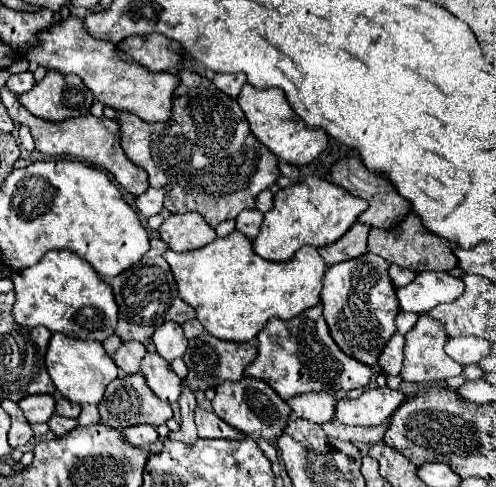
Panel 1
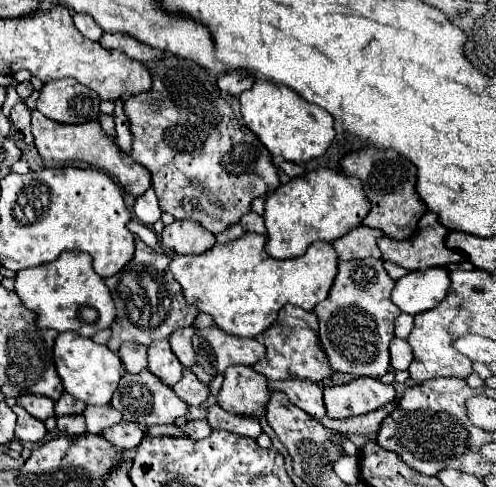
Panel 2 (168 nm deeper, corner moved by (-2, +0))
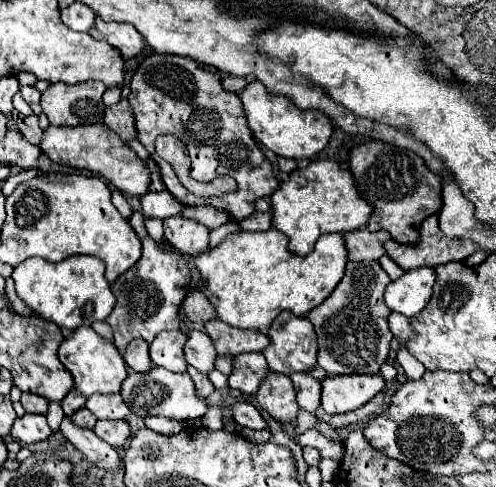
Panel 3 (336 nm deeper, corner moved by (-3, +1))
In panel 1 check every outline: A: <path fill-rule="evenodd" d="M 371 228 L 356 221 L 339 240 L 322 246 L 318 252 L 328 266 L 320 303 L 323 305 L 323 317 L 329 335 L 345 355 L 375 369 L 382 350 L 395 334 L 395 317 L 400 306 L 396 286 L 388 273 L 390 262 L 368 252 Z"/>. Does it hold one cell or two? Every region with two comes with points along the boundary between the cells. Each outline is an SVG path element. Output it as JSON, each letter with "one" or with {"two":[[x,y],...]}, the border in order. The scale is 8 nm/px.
{"A":{"two":[[367,252],[359,257],[338,261],[328,266]]}}

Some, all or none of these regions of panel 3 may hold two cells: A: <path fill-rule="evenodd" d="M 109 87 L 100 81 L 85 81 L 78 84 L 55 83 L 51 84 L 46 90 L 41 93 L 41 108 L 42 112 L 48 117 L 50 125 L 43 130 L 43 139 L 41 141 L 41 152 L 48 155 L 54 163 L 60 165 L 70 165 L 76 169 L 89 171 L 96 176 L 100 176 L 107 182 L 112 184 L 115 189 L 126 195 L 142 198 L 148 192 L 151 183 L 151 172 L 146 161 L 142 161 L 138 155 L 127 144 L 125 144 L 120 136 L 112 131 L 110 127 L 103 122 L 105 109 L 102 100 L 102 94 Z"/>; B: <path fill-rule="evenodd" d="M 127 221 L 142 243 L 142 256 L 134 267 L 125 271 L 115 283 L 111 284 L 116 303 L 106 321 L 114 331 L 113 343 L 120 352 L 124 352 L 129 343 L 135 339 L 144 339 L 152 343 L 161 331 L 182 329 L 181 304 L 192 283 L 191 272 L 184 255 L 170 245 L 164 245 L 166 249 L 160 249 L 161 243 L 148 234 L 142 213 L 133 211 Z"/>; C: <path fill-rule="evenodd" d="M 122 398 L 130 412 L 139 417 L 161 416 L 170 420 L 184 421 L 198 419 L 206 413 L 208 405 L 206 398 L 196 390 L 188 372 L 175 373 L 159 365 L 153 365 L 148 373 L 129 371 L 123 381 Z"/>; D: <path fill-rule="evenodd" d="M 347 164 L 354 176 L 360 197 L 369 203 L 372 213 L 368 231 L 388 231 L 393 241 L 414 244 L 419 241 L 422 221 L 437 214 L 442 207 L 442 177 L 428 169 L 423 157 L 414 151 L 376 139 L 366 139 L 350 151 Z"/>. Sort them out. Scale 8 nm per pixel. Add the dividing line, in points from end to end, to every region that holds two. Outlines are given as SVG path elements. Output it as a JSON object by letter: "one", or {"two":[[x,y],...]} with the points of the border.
{"A":{"two":[[102,122],[74,126],[50,125]]},"B":"one","C":"one","D":"one"}

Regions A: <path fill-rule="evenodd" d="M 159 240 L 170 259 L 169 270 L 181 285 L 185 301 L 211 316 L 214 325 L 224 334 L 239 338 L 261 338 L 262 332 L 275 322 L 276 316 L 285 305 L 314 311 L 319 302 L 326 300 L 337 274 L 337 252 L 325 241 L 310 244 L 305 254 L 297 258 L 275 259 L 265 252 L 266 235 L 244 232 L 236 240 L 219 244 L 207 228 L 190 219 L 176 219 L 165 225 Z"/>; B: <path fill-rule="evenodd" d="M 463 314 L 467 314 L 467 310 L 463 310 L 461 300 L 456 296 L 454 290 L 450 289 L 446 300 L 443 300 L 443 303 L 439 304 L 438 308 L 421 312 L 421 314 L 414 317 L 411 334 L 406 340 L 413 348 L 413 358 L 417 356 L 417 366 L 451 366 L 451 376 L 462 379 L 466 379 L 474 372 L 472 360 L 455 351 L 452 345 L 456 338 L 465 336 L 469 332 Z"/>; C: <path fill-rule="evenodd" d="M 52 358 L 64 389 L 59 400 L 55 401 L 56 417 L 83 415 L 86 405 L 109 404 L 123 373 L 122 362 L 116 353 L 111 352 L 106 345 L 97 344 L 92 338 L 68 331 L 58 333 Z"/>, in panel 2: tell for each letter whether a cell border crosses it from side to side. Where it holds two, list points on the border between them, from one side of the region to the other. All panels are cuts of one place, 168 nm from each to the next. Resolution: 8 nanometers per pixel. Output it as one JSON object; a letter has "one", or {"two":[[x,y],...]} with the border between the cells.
{"A":{"two":[[216,243],[201,253],[181,254],[169,250],[166,252]]},"B":"one","C":{"two":[[64,391],[75,398],[86,404]]}}

